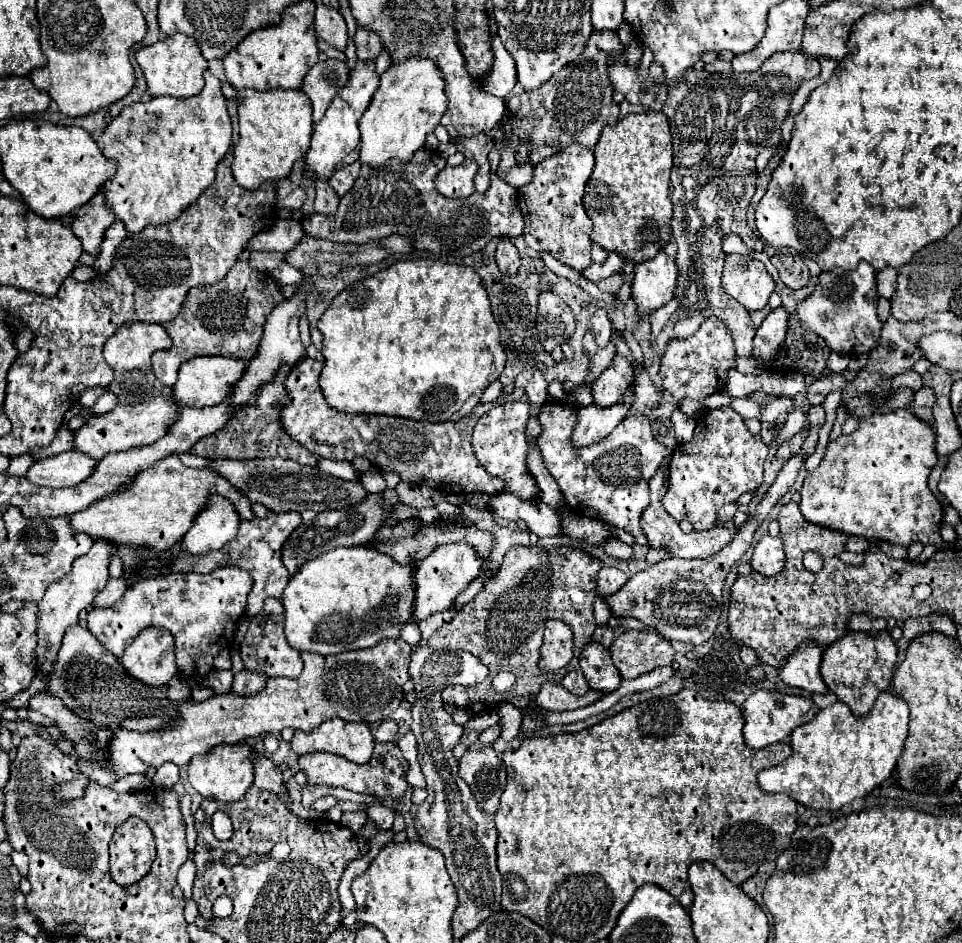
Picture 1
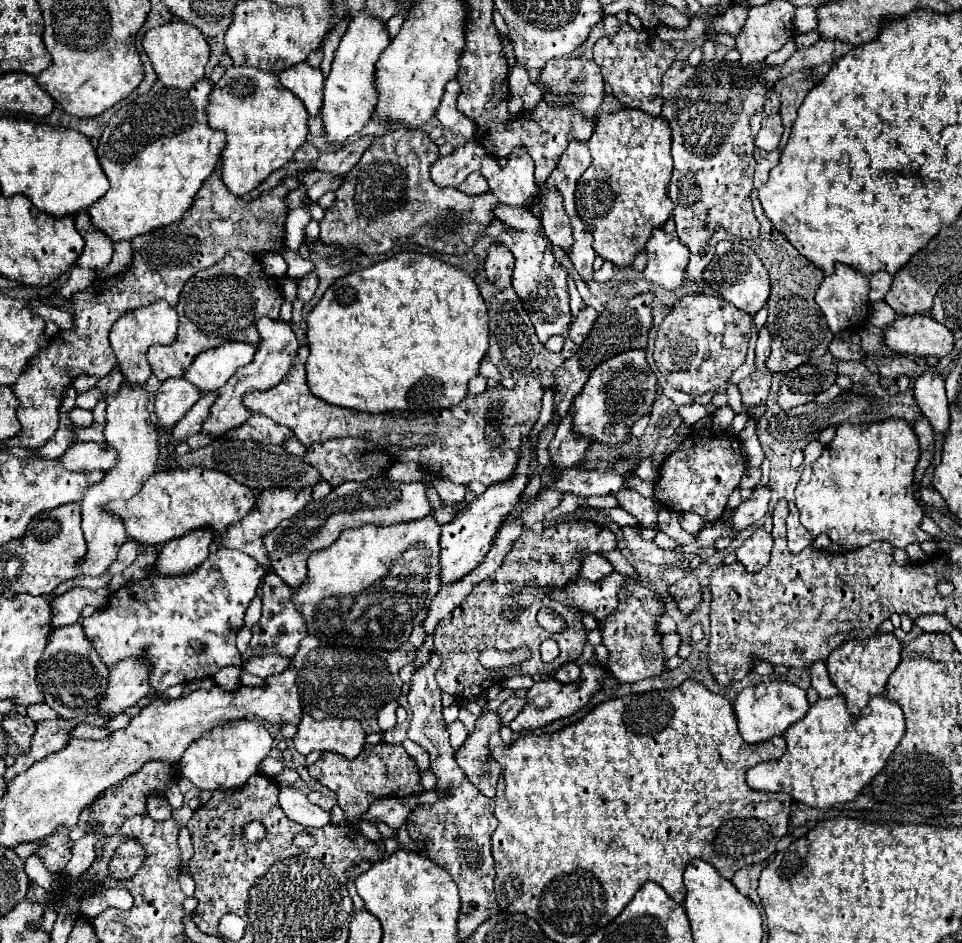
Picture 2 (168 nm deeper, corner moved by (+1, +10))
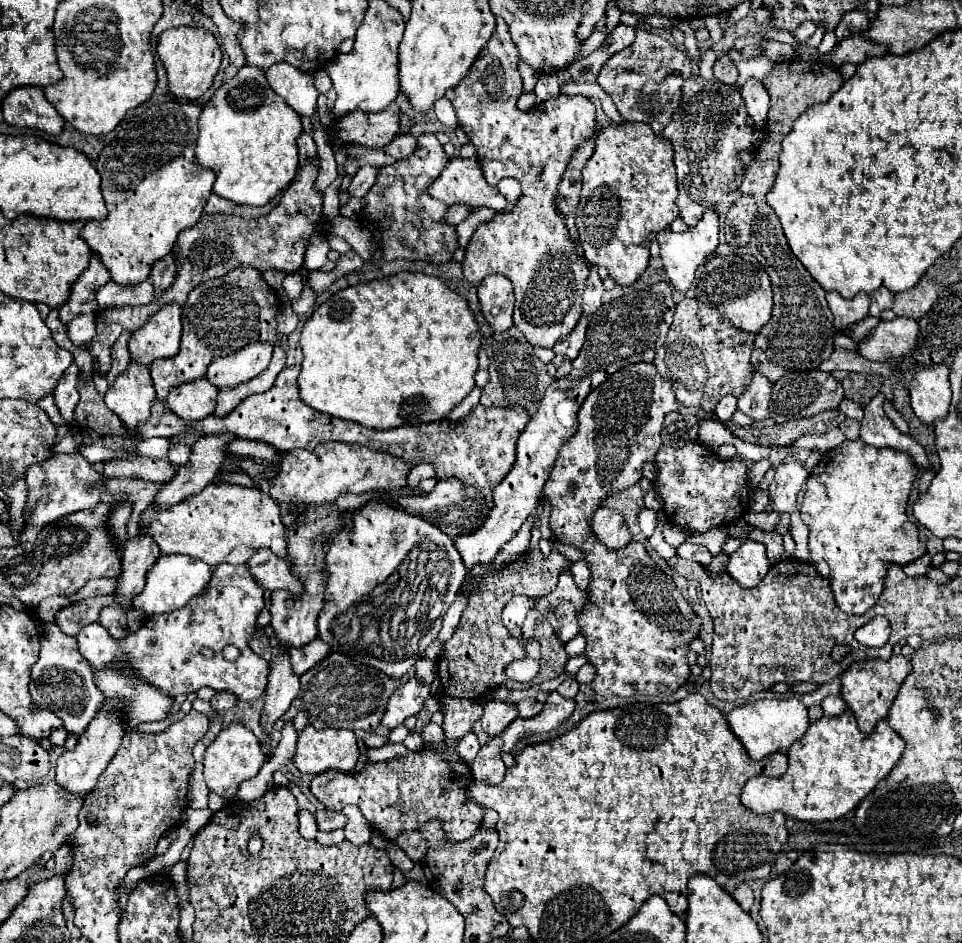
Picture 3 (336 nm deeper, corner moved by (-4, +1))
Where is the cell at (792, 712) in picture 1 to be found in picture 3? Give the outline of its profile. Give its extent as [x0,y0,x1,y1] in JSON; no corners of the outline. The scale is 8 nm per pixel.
[726,697,810,761]

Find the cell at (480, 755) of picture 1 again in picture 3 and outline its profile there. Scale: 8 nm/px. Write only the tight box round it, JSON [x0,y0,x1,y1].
[480,699,518,737]

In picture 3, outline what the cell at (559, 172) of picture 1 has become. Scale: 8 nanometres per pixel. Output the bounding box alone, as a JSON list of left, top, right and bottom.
[582,265,604,315]

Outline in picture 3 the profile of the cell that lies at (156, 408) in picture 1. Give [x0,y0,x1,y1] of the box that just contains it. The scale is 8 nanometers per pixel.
[166,377,220,423]

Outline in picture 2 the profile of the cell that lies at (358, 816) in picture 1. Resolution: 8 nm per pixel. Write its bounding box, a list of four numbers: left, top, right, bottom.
[309,744,423,824]

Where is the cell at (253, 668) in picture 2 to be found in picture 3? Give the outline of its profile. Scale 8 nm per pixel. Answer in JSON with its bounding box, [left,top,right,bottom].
[290,637,330,675]

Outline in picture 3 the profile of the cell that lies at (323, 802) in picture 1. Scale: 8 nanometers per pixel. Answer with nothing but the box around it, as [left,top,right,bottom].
[316,809,346,833]

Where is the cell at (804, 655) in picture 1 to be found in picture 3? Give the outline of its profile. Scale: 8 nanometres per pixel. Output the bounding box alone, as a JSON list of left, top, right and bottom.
[822,697,846,717]

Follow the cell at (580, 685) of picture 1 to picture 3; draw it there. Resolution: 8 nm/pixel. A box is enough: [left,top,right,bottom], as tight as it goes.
[556,677,578,699]

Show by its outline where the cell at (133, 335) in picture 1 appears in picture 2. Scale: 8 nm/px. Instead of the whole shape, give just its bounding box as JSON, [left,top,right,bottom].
[109,302,177,386]

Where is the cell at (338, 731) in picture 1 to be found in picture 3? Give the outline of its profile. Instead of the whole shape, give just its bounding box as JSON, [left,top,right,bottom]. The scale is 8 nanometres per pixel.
[294,725,360,773]

